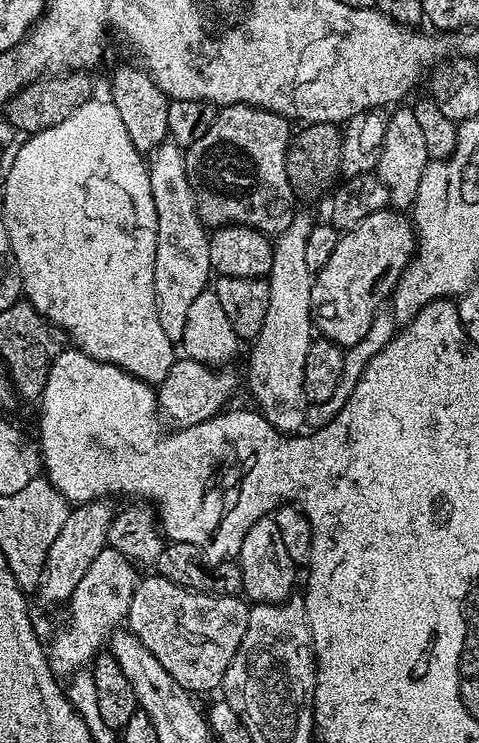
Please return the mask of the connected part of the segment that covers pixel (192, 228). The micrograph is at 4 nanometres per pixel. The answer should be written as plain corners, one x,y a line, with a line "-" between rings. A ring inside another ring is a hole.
171,142
157,146
147,157
150,186
154,194
154,210
158,214
158,242
154,254
154,298
158,322
166,330
166,338
174,342
184,339
186,314
194,298
209,287
214,273
210,266
209,229
196,213
194,190
186,178
185,149

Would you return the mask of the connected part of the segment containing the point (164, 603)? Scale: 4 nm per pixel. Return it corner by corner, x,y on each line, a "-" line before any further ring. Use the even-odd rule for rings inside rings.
151,575
143,577
135,588
126,617
127,629
183,688
194,694
219,689
246,632
249,603
239,595
206,594
204,590
174,583
162,575

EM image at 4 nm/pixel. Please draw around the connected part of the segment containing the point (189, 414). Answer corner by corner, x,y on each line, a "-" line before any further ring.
187,358
175,360
170,366
170,374
166,374
166,378
158,385
158,408
163,419
168,422
173,420
176,428
189,428
198,422
206,422
211,416
217,416
236,388
236,376
230,369
228,366
213,366

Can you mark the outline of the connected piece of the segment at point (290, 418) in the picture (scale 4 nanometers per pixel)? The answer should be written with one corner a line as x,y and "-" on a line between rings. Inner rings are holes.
298,214
290,226
275,237
272,265
266,278
270,286
270,307
266,309
266,322
262,322
262,330
254,341
256,349
248,356
248,386
256,398
255,407
281,434
296,434
305,427
305,409
310,403
304,392
304,371
306,350
310,350
314,339
314,273
306,266
306,241
313,223
313,217

